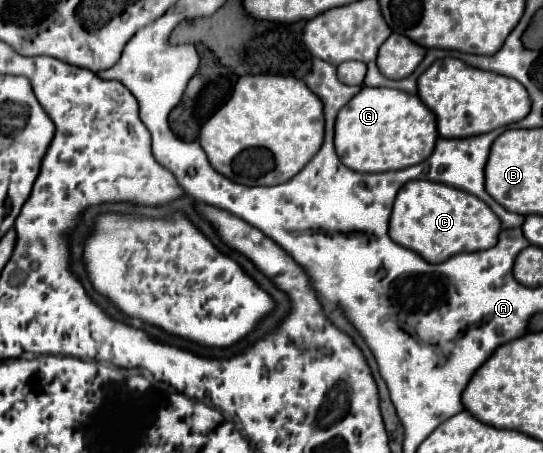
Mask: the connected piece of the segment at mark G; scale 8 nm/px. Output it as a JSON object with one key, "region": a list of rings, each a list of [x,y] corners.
{"region":[[[363,88],[341,108],[335,122],[335,152],[353,172],[409,168],[431,156],[437,142],[433,112],[413,94],[393,88]]]}

